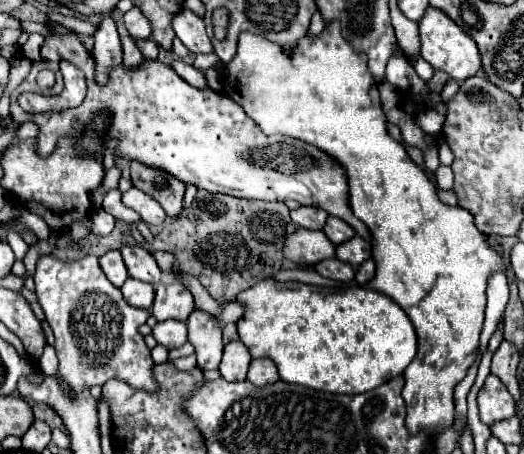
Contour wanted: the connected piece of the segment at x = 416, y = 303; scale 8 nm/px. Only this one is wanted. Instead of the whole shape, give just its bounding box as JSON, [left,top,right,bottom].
[224,21,506,435]

